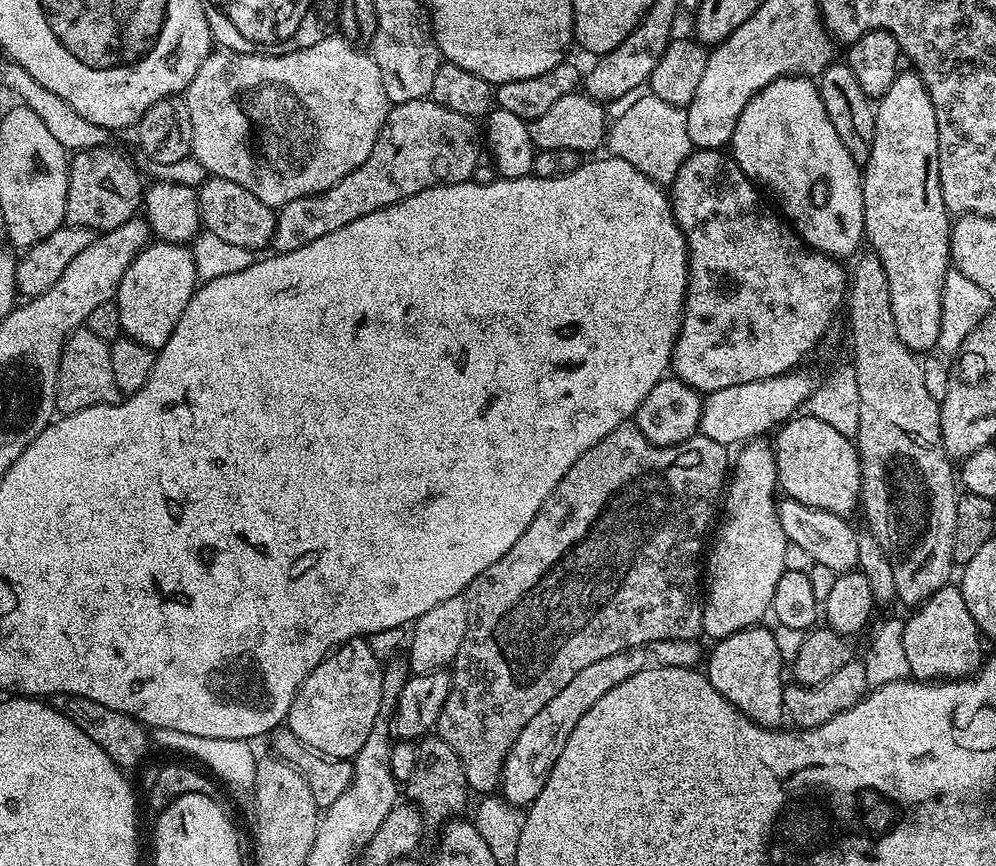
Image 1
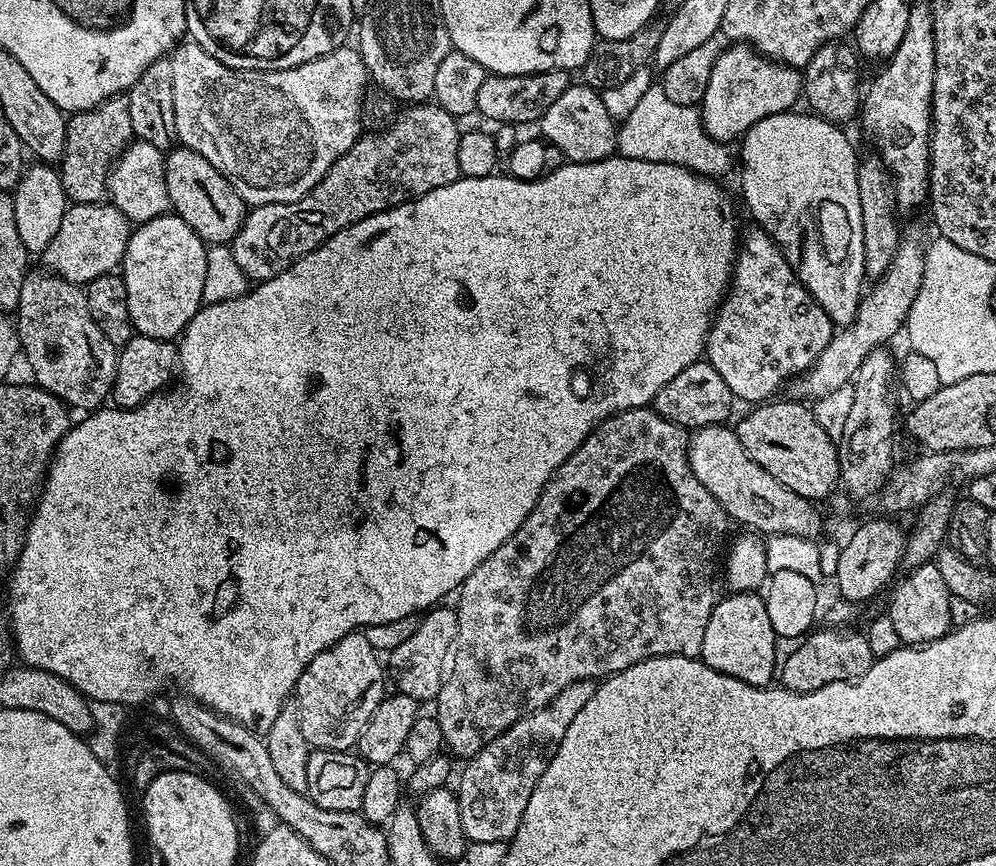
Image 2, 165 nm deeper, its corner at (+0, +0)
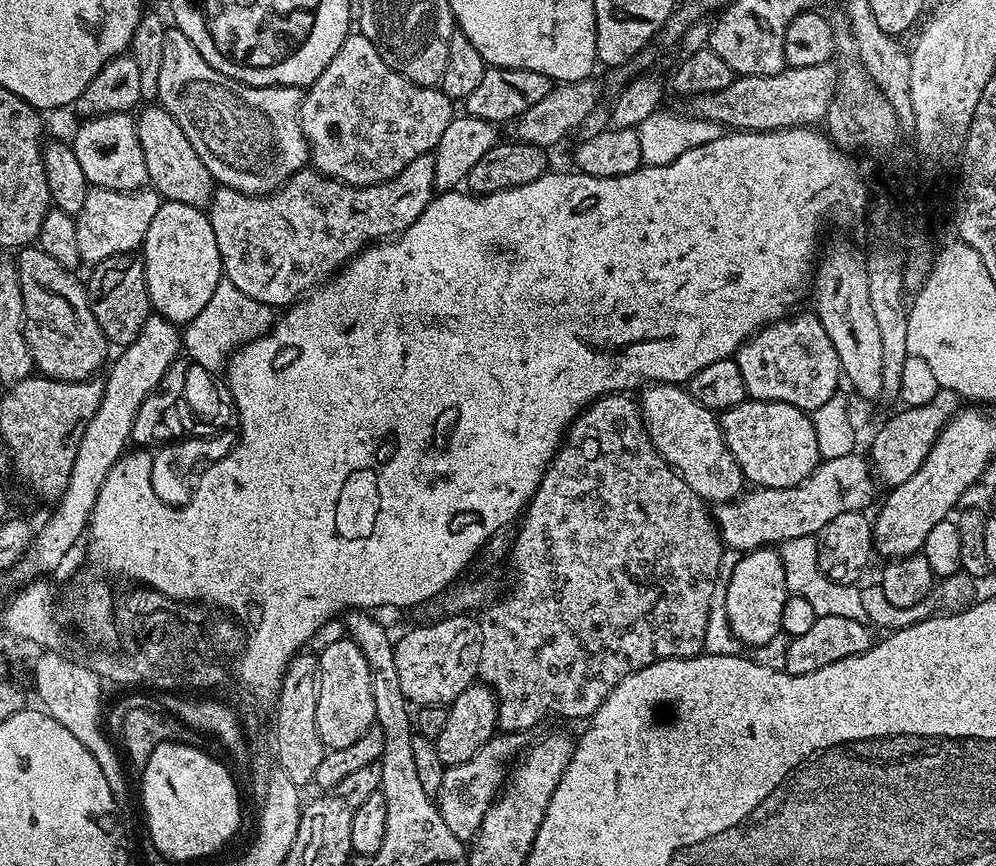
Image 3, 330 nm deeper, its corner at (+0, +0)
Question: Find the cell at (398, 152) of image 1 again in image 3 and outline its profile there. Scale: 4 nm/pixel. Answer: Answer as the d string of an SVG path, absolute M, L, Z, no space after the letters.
M432 154L414 158L397 176L380 184L343 184L331 176L323 176L311 166L295 172L275 192L251 196L233 188L217 187L208 205L208 221L214 226L223 275L242 294L250 294L263 304L291 306L313 288L336 275L353 256L373 242L400 235L426 210L437 191L434 178L435 158Z

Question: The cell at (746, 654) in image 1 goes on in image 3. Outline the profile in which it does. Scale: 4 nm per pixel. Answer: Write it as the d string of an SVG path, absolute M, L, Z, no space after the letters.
M765 546L743 553L734 567L730 584L726 586L726 618L729 619L729 630L744 646L761 646L770 642L775 635L782 632L782 606L788 601L789 595L784 559L775 547Z

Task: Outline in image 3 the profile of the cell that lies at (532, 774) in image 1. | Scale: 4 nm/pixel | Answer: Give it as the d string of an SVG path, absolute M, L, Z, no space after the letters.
M522 732L497 734L482 746L482 750L478 750L478 754L474 754L474 758L445 767L442 786L436 792L434 803L454 838L468 842L476 835L482 818L486 818L486 810L490 810L504 786L506 769L525 751L524 739L526 736Z

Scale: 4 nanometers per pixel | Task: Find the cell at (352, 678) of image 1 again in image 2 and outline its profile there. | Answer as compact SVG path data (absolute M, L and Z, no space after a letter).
M360 630L346 634L346 638L318 653L298 678L294 699L300 708L302 735L309 749L355 749L366 722L370 722L370 714L374 714L386 695L385 665L376 657L375 646L364 636L367 635Z

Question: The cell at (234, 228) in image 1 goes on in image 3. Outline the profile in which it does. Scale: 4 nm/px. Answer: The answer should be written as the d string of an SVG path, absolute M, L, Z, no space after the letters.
M156 102L149 103L146 107L148 108L144 109L140 116L137 115L135 121L151 187L155 188L164 200L186 202L186 206L207 209L218 185L210 170L206 170L206 162L198 158L198 150L190 146L190 138L182 134L182 126L174 122L174 118L165 108L161 108Z

